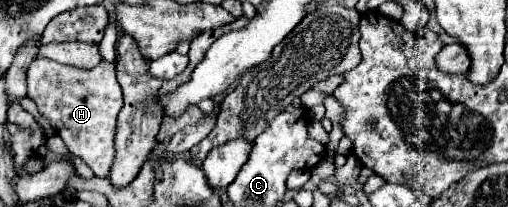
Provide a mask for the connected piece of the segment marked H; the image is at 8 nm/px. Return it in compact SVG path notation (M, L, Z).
M38 57L30 63L26 71L26 87L28 87L28 97L36 103L40 115L58 131L70 153L80 157L98 177L107 178L110 163L114 159L114 133L116 133L116 117L122 109L122 89L116 81L116 67L114 63L98 63L92 69L82 69L82 67L70 67L56 63L46 57Z

